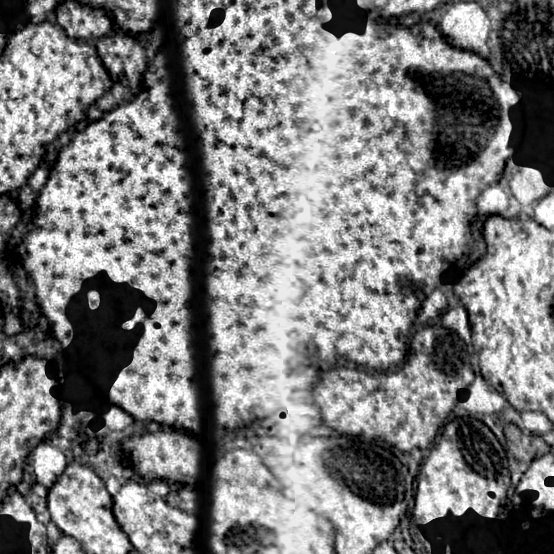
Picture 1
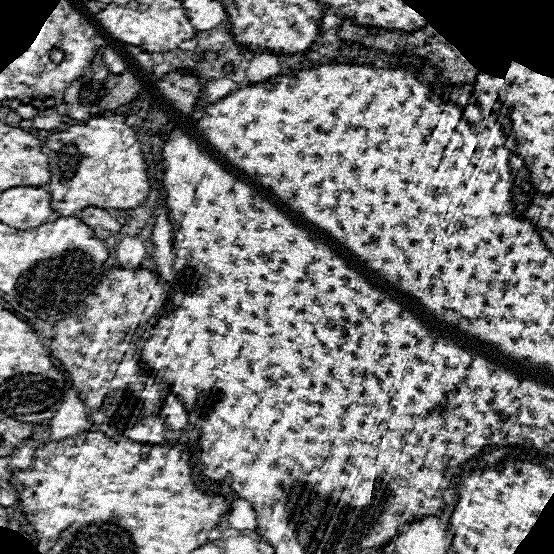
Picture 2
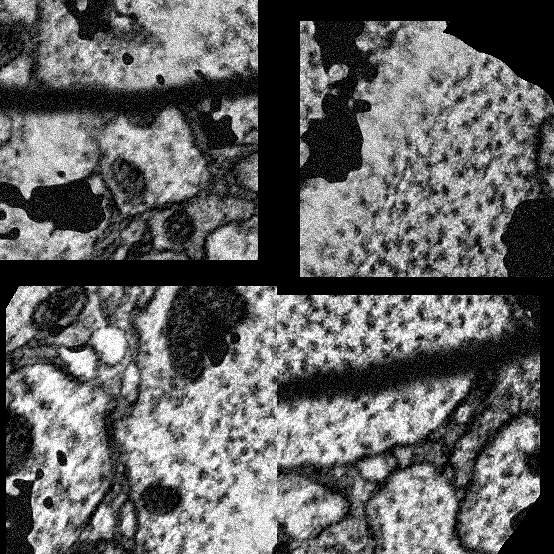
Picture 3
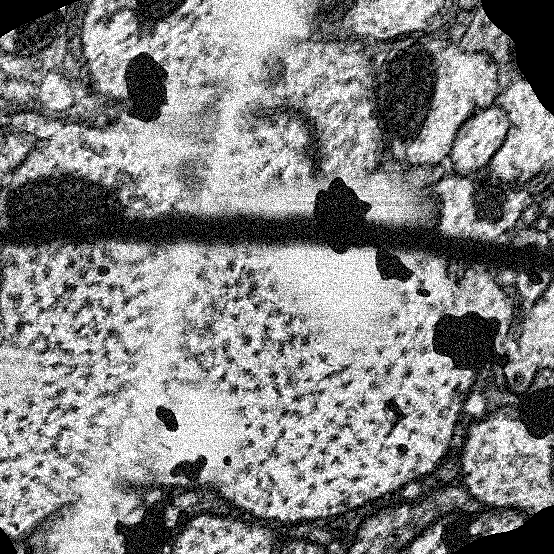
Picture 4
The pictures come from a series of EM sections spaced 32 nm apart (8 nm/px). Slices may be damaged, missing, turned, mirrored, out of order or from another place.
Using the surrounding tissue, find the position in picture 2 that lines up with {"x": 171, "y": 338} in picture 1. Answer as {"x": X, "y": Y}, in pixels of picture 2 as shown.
{"x": 269, "y": 160}

